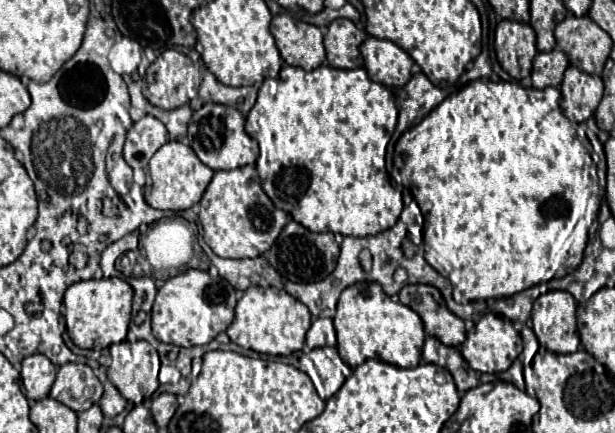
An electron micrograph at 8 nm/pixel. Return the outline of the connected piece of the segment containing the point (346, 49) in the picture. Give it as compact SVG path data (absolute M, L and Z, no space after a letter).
M346 18L334 20L324 34L328 64L332 68L360 68L364 60L358 48L364 40L366 40L366 34L358 30L352 20L346 20Z

